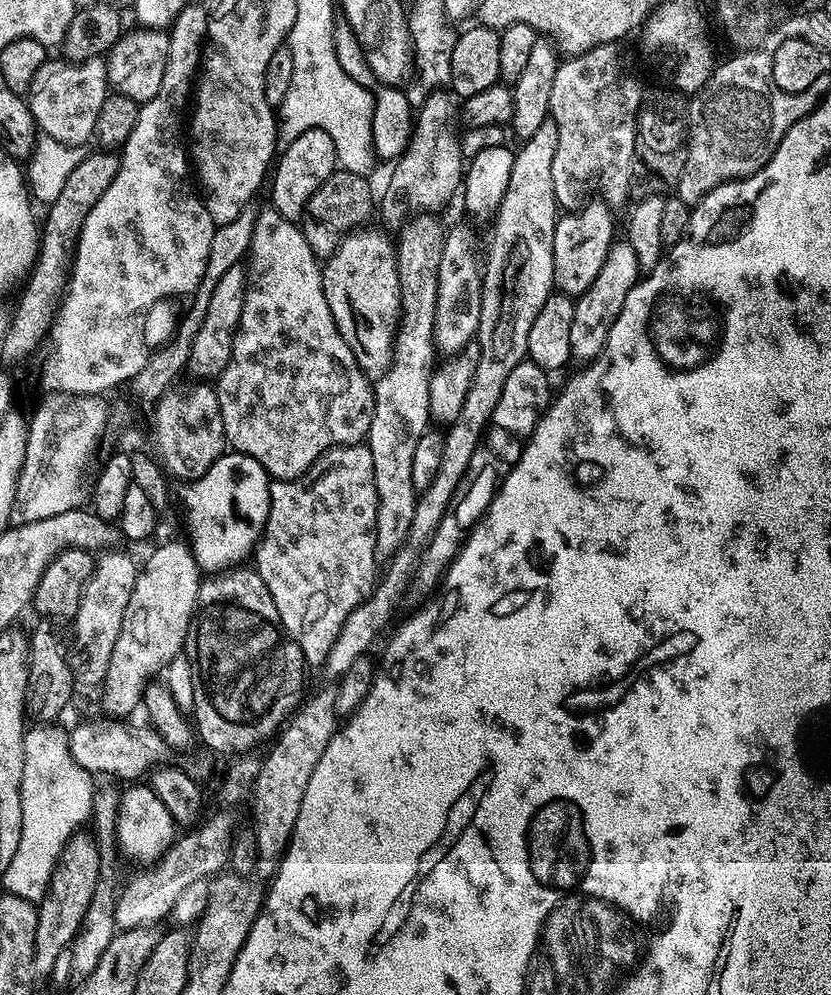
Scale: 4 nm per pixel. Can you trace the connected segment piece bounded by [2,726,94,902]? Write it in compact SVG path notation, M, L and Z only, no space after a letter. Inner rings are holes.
M44 726L40 732L40 749L36 753L25 751L24 769L20 782L20 801L22 802L22 834L18 838L18 850L14 850L14 858L10 858L10 866L2 873L3 887L9 893L23 900L39 902L48 892L48 883L56 868L58 858L72 836L81 831L83 824L89 823L92 815L93 777L85 772L82 766L72 758L69 748L69 733L60 726Z

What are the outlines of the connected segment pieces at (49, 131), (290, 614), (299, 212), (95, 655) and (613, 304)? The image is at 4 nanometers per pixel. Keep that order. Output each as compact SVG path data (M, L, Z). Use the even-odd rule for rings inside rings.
M49 58L45 60L43 66L38 69L38 74L34 74L34 82L30 82L30 90L26 97L26 103L37 129L44 132L52 140L57 140L60 146L84 146L87 140L91 141L96 135L96 123L98 122L98 110L102 110L102 102L110 94L108 83L108 66L101 58L90 58L73 62L63 58Z
M367 443L339 444L336 448L326 450L312 465L300 475L298 480L277 480L269 483L270 506L268 517L264 523L264 530L260 533L259 541L254 549L254 567L256 573L262 578L262 582L268 591L267 599L272 600L276 607L275 619L285 633L302 650L305 661L309 665L323 665L324 659L330 654L330 646L334 646L334 638L342 630L342 622L354 611L360 603L372 593L378 579L378 557L376 555L376 511L378 510L378 490L374 486L374 458L370 454Z
M306 130L306 134L298 134L294 142L283 145L278 159L270 172L270 184L272 180L271 207L278 214L285 216L287 220L299 221L304 215L304 208L308 200L337 171L336 151L334 150L334 138L326 134L326 130Z
M104 550L95 557L92 573L80 594L80 605L74 617L76 637L70 640L68 665L77 685L92 688L103 685L106 670L110 670L110 654L114 654L114 642L118 642L118 630L122 630L122 617L134 590L138 564L124 552Z
M620 238L612 243L606 254L606 262L602 262L602 270L598 270L598 278L590 282L590 286L581 296L575 297L574 323L570 325L570 346L572 355L578 361L591 362L600 355L606 346L606 338L626 302L626 294L641 279L642 269L634 254L634 246L627 239Z

